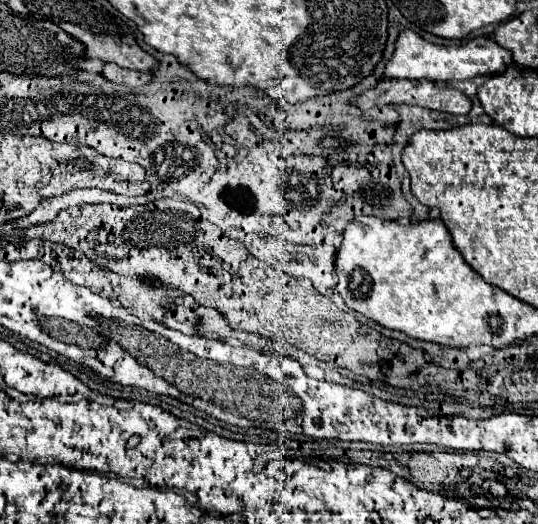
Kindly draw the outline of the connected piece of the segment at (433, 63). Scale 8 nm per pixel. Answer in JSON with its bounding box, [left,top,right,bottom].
[384,28,512,82]

